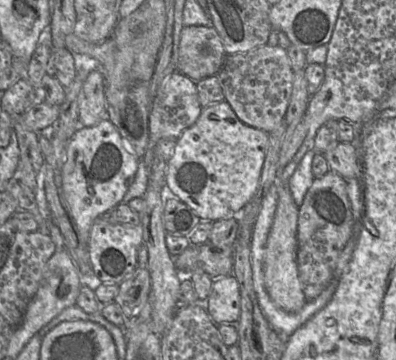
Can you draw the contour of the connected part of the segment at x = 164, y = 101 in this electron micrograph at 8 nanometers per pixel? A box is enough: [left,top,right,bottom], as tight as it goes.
[143,71,202,181]

